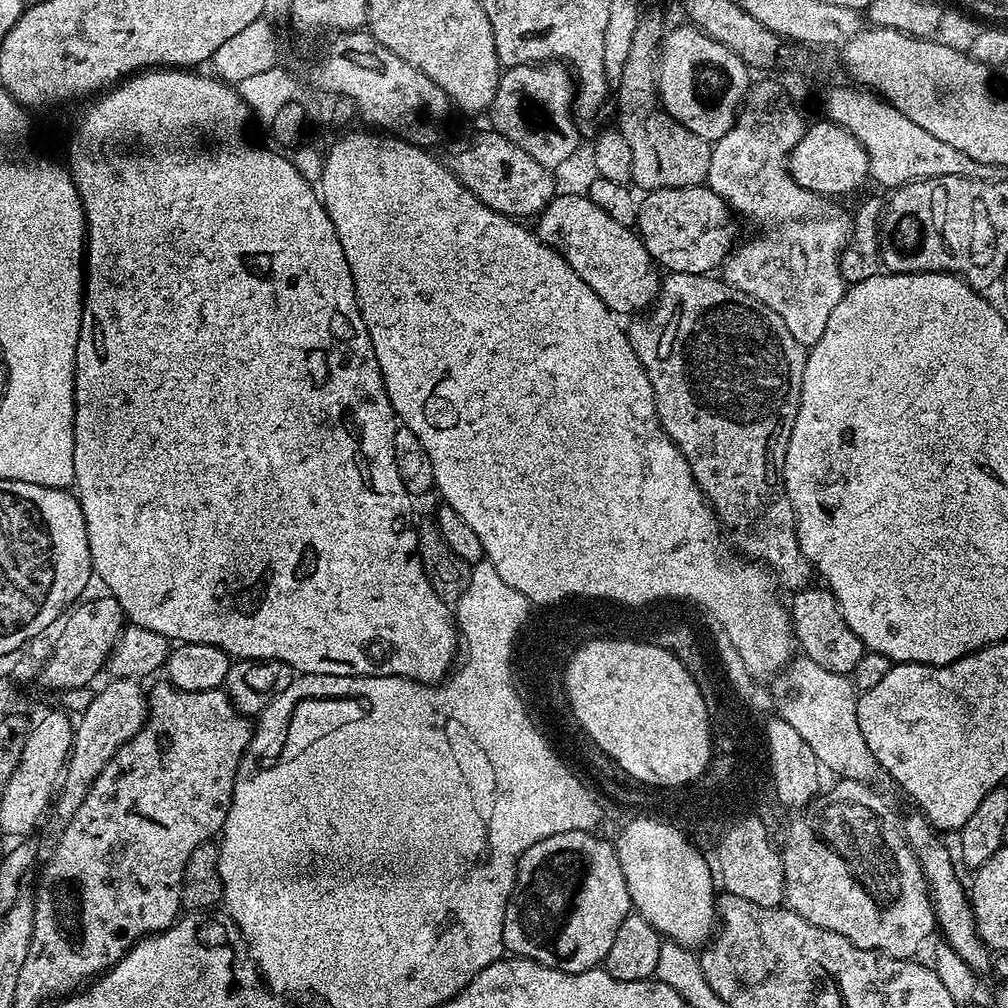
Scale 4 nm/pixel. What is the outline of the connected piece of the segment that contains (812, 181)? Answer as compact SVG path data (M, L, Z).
M820 118L817 124L809 123L805 127L798 146L794 146L788 157L788 171L798 186L829 198L862 187L864 179L867 181L870 176L866 150L846 129L827 118Z

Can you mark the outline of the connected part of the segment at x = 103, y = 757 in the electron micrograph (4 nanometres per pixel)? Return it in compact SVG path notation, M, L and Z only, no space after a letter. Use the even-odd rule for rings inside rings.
M113 679L104 689L97 691L90 702L90 706L78 716L78 723L74 728L72 750L62 776L62 783L58 788L58 795L54 800L54 810L66 822L78 810L78 806L86 798L94 778L114 758L114 754L138 730L148 718L148 702L145 689L139 688L136 680Z

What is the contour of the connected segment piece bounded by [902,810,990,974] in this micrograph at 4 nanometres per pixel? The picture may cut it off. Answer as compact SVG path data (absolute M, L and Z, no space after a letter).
M912 810L912 813L902 820L904 837L918 862L918 866L924 875L924 881L928 883L928 896L932 900L932 909L936 915L936 927L943 941L953 948L954 953L966 962L966 966L973 969L976 974L989 971L990 950L982 942L982 938L976 932L976 919L972 913L972 901L969 893L960 885L960 876L956 873L957 861L954 859L954 852L947 848L938 835L937 829L929 824L927 818L919 811Z

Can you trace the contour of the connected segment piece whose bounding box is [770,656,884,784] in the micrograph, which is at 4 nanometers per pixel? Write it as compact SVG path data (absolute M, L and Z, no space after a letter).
M800 656L793 659L777 677L773 679L770 686L771 694L774 697L775 711L779 719L787 722L794 730L805 739L806 744L814 751L821 767L824 767L836 774L839 779L854 780L860 783L872 784L879 775L883 775L883 768L880 767L874 754L862 735L858 725L857 702L859 700L858 690L848 676L834 674L818 666L809 660L808 657Z

